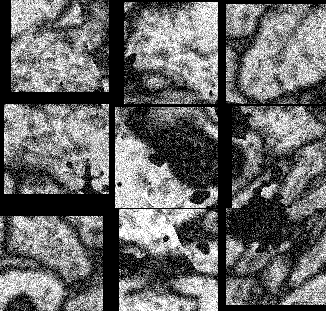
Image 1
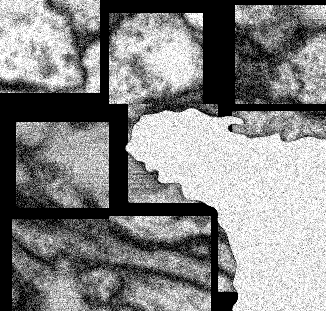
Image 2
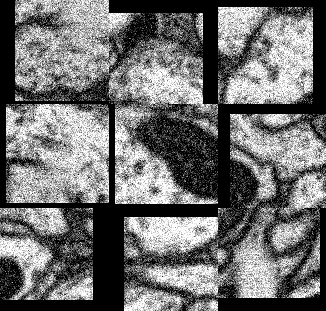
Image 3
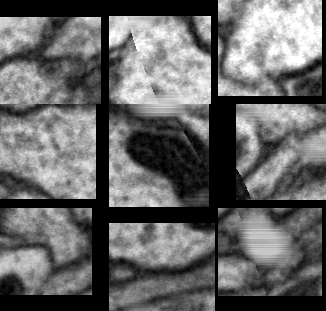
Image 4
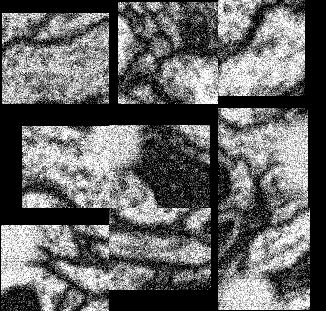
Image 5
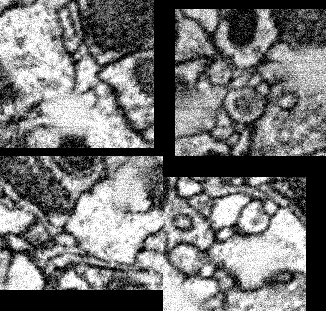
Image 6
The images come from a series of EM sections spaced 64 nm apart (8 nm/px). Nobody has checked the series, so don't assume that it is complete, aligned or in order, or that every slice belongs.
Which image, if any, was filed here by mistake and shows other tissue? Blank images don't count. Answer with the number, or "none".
6

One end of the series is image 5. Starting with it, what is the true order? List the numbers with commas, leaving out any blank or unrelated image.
5, 3, 1, 4, 2

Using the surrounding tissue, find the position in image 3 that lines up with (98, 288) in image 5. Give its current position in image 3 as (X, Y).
(82, 260)

